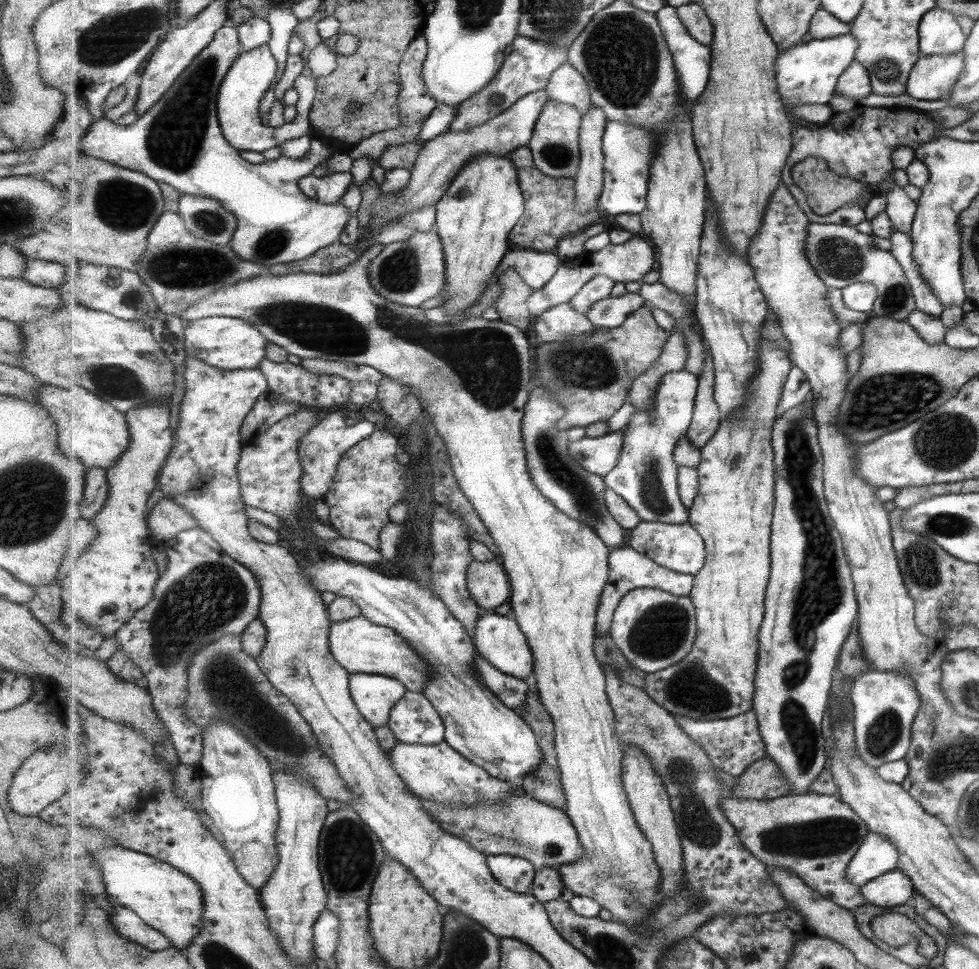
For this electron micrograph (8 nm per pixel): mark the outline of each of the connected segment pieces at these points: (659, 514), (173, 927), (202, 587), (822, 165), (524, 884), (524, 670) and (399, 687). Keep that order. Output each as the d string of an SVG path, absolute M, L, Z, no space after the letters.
M682 371L667 374L659 387L656 404L650 410L641 411L633 417L633 420L624 429L626 432L626 444L624 444L622 457L619 464L605 477L608 488L622 496L632 506L643 521L685 524L690 522L690 509L682 501L678 483L679 465L674 459L675 445L679 438L688 434L690 424L694 417L696 394L700 378L692 372Z
M125 846L101 847L96 854L84 857L93 858L102 868L108 894L134 910L149 926L161 931L177 950L185 953L204 929L206 892L179 867Z
M200 526L193 528L191 530L184 530L182 533L179 533L175 538L172 538L168 542L166 554L168 556L168 569L161 575L157 586L155 586L155 593L153 593L153 598L149 601L149 604L146 608L139 610L135 614L134 618L131 618L130 622L127 622L126 625L119 629L115 634L115 638L118 640L120 650L125 651L130 657L131 660L134 660L145 673L145 681L147 682L148 691L151 696L154 698L154 707L156 708L158 715L161 719L165 721L167 728L170 732L171 742L174 745L174 748L177 752L179 762L192 766L198 767L201 764L203 758L203 749L204 749L204 740L203 740L203 730L202 728L186 713L186 700L189 697L189 692L187 692L187 687L189 687L189 678L190 678L190 666L194 661L195 655L202 649L211 646L216 640L227 636L228 634L239 634L242 635L247 628L257 619L260 618L261 610L261 601L262 593L261 587L259 587L259 581L255 577L255 573L249 571L247 567L239 565L239 562L231 558L230 555L227 555L227 552L223 551L223 547L219 545L211 534L206 530L203 530Z
M816 156L795 166L794 179L817 215L829 216L849 202L861 202L863 198L864 182L836 174L826 160Z
M511 855L487 857L494 877L515 893L530 894L536 877L536 866L527 859Z
M484 611L481 614L481 619L477 623L476 637L474 643L477 650L487 659L492 662L499 670L505 674L515 678L532 681L535 657L527 635L516 620L511 620L507 616L500 616L492 611Z
M353 673L350 677L350 692L361 714L375 728L387 726L391 711L407 695L407 687L387 675Z

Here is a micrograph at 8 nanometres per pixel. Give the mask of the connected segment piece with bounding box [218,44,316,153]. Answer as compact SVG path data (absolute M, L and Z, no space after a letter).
M269 44L260 46L251 52L243 52L231 71L227 74L221 86L218 97L218 117L226 140L240 151L265 152L270 148L281 147L288 141L312 134L313 128L310 121L310 110L314 103L315 81L311 76L301 75L295 80L293 88L299 92L299 102L295 104L299 116L293 122L285 122L281 128L271 128L265 125L260 115L262 101L267 91L273 87L277 77L277 58L272 53Z

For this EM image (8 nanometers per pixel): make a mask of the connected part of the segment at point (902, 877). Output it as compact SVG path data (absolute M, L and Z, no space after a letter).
M897 868L882 874L881 877L874 878L862 887L866 903L880 907L909 903L914 896L914 891L910 878Z

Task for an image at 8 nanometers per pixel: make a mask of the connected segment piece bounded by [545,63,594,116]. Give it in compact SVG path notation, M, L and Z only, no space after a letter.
M569 63L558 68L545 90L551 101L575 106L575 109L579 109L583 116L591 111L594 104L591 100L589 83L583 74Z

